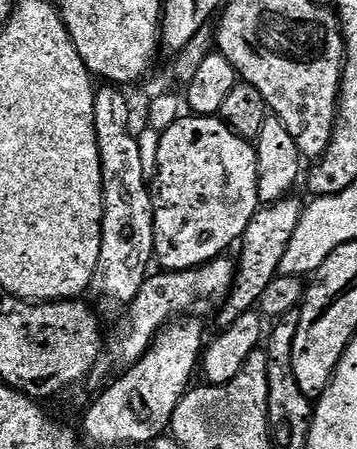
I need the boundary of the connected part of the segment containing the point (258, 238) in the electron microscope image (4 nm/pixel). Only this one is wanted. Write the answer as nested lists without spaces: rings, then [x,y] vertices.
[[[288,197],[279,203],[268,203],[260,206],[255,216],[249,221],[238,248],[235,279],[226,298],[222,300],[223,308],[219,311],[220,328],[233,325],[237,317],[256,310],[261,301],[261,293],[265,293],[265,285],[273,281],[279,274],[281,257],[285,257],[285,249],[289,249],[289,241],[293,241],[293,233],[297,230],[297,221],[301,221],[304,204],[298,203],[295,197]]]

